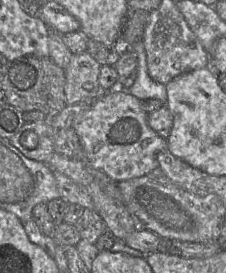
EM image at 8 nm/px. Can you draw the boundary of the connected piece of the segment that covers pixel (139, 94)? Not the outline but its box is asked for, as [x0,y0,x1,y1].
[124,40,167,105]

